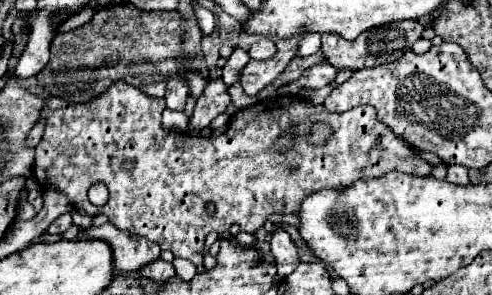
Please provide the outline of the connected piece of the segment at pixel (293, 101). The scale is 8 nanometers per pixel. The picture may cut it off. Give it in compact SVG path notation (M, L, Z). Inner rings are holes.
M115 82L107 92L103 92L99 98L93 98L91 102L85 102L85 104L69 104L69 102L63 102L61 98L47 98L45 100L45 106L41 108L41 118L45 120L45 132L43 132L43 138L41 142L37 144L35 148L35 164L33 164L33 174L35 174L35 180L39 182L39 186L43 188L43 192L49 192L49 190L61 190L61 194L65 194L69 198L69 204L75 208L75 210L83 210L85 214L89 216L97 216L97 214L107 214L109 216L109 222L113 226L117 226L119 230L125 230L125 232L131 232L131 234L139 234L147 240L153 240L161 246L161 250L171 250L175 258L185 258L189 262L195 264L197 268L197 274L205 274L205 268L203 268L203 246L205 246L205 238L209 232L217 232L217 234L225 234L231 224L239 224L243 232L249 232L249 234L255 234L259 228L263 228L263 224L267 222L267 218L277 212L277 214L299 214L299 208L301 208L301 202L303 198L307 198L309 194L315 194L315 192L321 192L321 190L347 190L349 186L353 186L357 180L369 180L369 178L379 178L379 176L385 176L387 172L403 172L403 174L417 174L417 176L431 176L431 170L433 166L427 164L419 154L417 154L417 148L409 146L403 138L395 136L389 126L385 126L381 120L377 120L377 114L373 108L367 108L367 106L361 106L359 110L347 110L347 112L341 112L341 114L329 114L325 112L325 108L321 104L309 104L305 102L303 98L299 96L273 96L273 98L267 98L267 100L259 100L257 104L249 106L249 108L243 108L243 110L237 110L233 116L231 116L231 122L227 126L227 130L209 140L205 136L197 136L197 138L191 138L183 132L177 132L177 130L163 130L161 128L161 120L157 116L157 110L163 110L165 108L165 100L163 98L153 98L153 96L147 96L145 92L137 90L135 86L131 84L125 84L125 82ZM291 122L299 122L299 140L297 144L289 150L289 152L275 152L273 150L273 138L281 134L281 130L285 130ZM317 124L327 124L331 128L331 136L327 142L323 144L311 144L309 142L309 130ZM93 184L105 184L109 188L109 200L105 206L93 206L87 198L87 190L93 186ZM209 204L215 204L215 212L207 212L207 206Z

